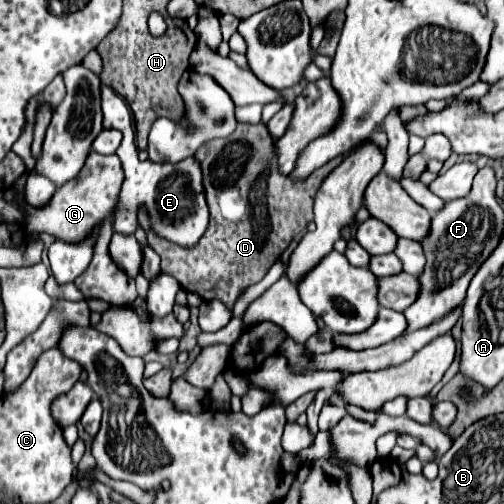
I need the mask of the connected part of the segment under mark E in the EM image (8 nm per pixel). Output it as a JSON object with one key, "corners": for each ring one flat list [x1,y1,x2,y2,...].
{"corners":[[102,85,102,111,104,111,104,127,122,131,124,139,116,151,124,169,124,183,118,195,118,211,114,211,114,229,124,235,134,235,138,229,136,211,140,205,148,207,152,229,182,247,192,247,204,235,208,227,208,205,202,189,202,173,198,161,192,157,180,163,152,163,138,159,138,147,134,143,134,129,130,119,130,109,110,87]]}

